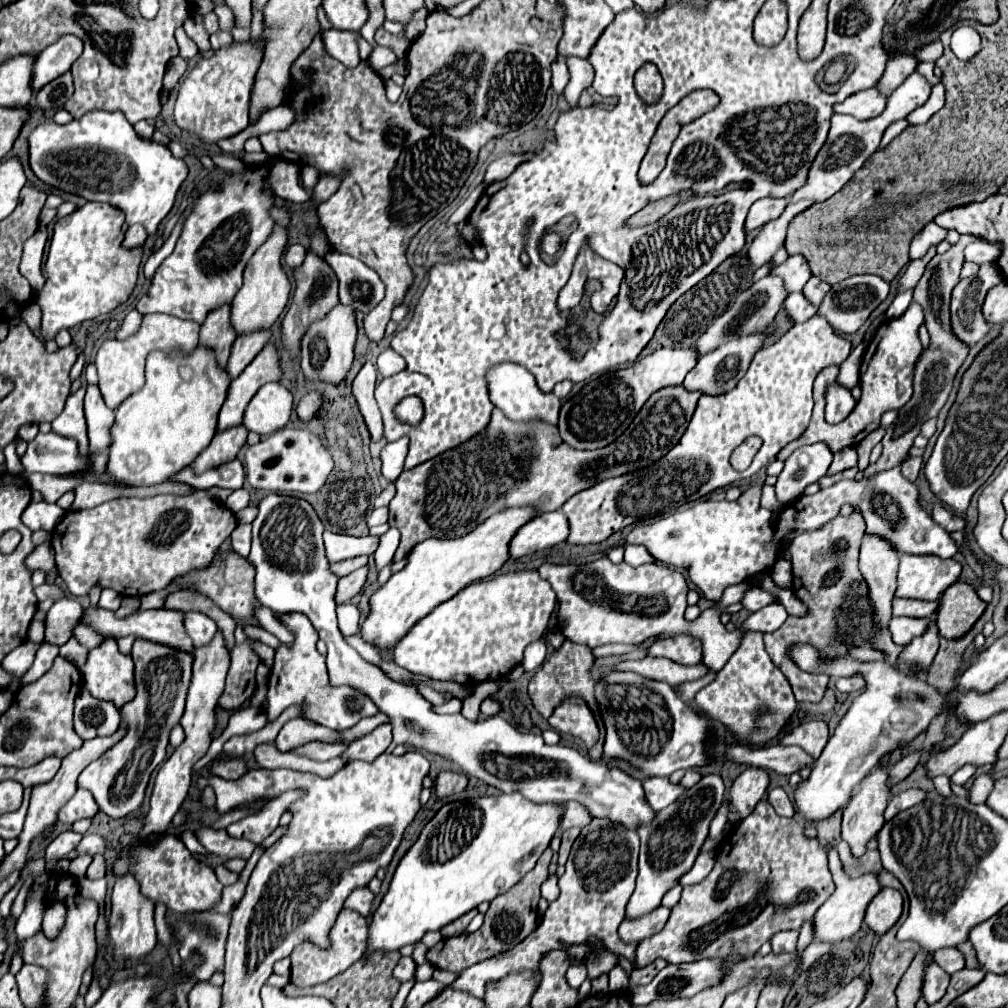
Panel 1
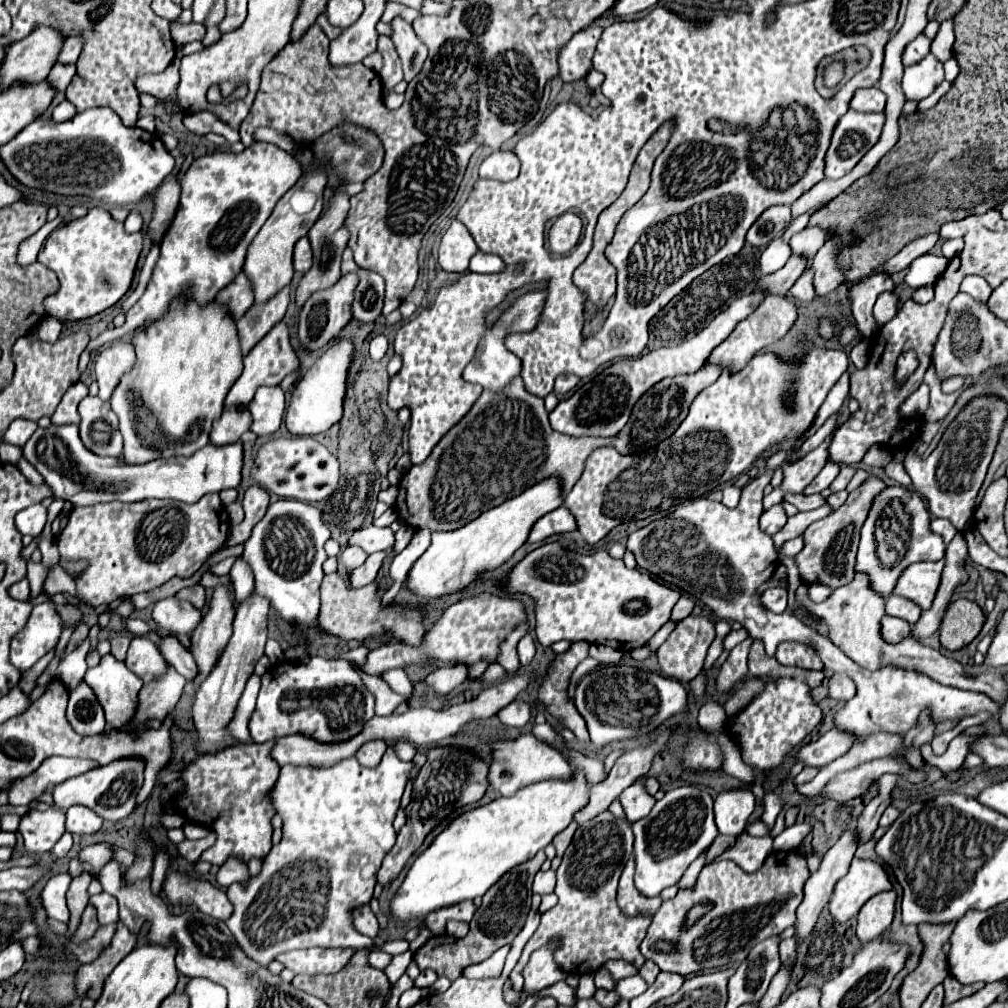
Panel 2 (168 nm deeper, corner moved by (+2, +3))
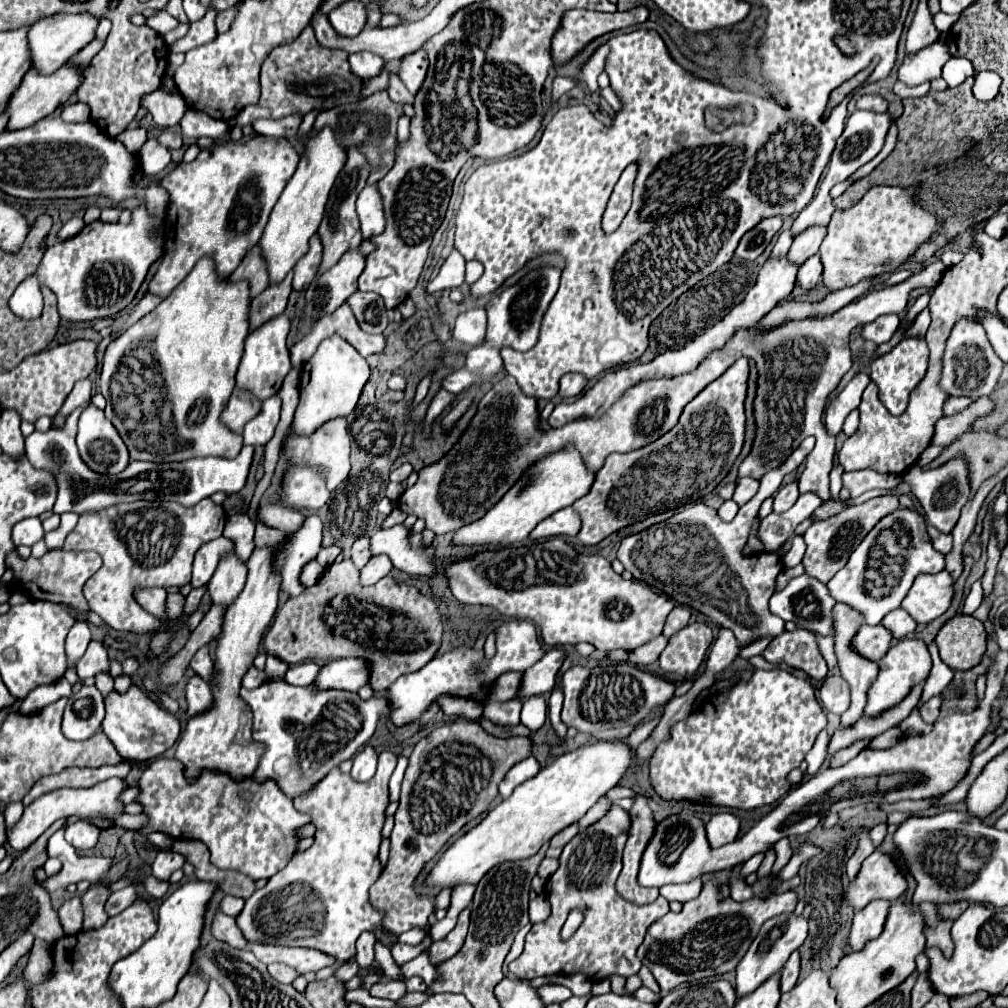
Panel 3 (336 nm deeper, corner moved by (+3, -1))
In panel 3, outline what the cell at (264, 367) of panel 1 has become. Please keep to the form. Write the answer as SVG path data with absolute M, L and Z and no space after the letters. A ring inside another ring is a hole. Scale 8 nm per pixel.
M278 315L248 335L244 357L242 357L242 363L238 367L238 375L236 375L236 385L240 389L254 393L262 401L278 393L286 373L290 371L290 353L286 347L288 331L290 331L288 315Z

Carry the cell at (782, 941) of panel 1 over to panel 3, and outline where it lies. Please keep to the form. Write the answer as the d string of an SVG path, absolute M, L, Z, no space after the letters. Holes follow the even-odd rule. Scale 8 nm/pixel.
M794 951L792 957L786 961L786 965L782 967L782 979L780 979L782 993L790 991L790 989L796 985L798 975L800 975L800 953Z

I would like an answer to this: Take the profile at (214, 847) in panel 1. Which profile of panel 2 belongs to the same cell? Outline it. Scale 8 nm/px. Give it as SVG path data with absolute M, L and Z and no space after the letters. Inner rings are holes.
M229 857L219 873L217 873L217 883L219 887L229 887L235 881L247 881L249 879L249 871L247 871L247 863L241 861L241 857Z

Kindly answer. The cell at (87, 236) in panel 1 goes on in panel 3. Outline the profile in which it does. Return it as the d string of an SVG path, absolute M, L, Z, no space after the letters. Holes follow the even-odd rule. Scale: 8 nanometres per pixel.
M142 203L140 207L136 207L132 211L132 221L126 223L126 225L94 221L94 223L86 225L76 237L72 237L68 241L60 241L60 243L48 247L36 277L24 279L18 285L18 289L14 291L14 295L10 299L10 309L18 317L24 317L24 319L38 317L40 311L42 311L40 285L48 285L52 289L52 293L56 295L56 299L58 299L58 313L60 313L62 319L68 319L68 321L92 321L92 319L102 319L102 317L114 317L116 313L120 313L122 309L126 309L132 303L132 299L136 297L136 293L138 293L150 265L156 259L160 259L162 253L164 253L164 235L162 235L162 229L160 229L160 221L158 221L158 217L148 213L146 205Z

